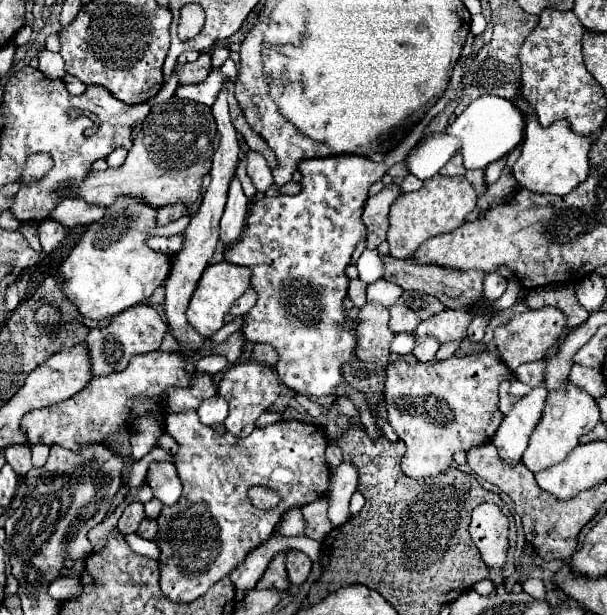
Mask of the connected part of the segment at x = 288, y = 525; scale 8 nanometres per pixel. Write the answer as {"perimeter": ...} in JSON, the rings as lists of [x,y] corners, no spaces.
{"perimeter":[[[290,509],[282,515],[278,523],[278,533],[284,537],[298,537],[304,531],[304,517],[300,509]]]}

